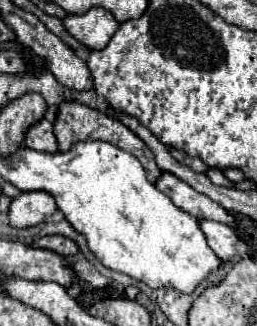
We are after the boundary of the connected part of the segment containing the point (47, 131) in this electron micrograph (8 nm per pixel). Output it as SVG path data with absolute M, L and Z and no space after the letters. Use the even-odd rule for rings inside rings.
M41 118L25 132L25 146L39 152L57 152L57 138L53 134L53 124L47 118Z

